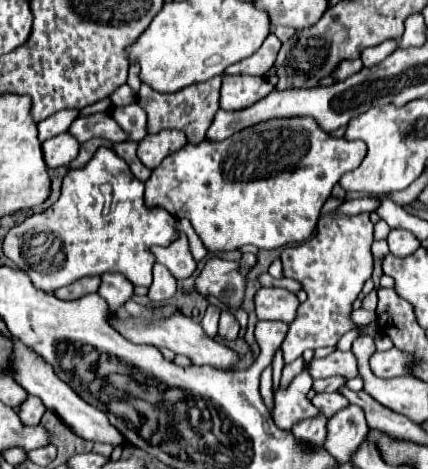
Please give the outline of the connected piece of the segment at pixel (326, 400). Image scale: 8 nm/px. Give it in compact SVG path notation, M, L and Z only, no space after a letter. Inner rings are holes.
M334 391L334 393L316 393L314 399L312 399L312 403L314 403L326 417L330 417L330 415L334 415L336 411L340 411L342 407L346 407L346 405L348 405L348 399L342 397L340 391Z

